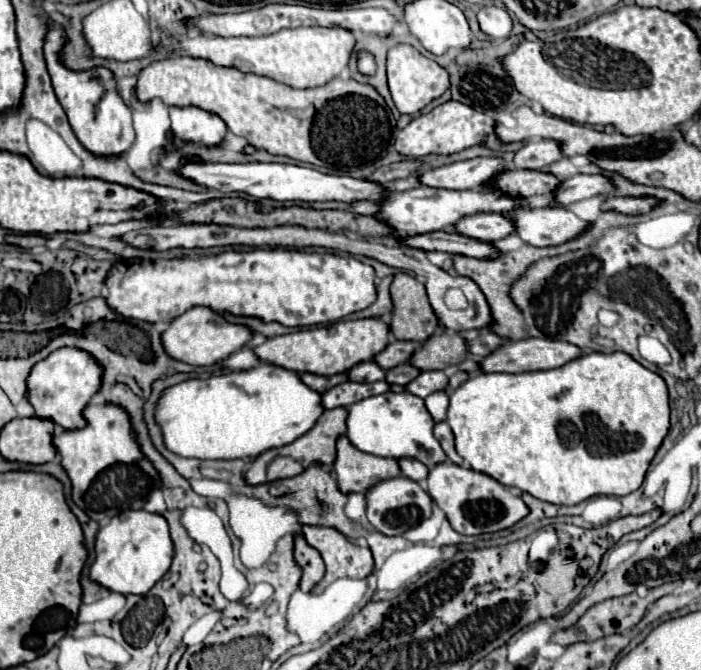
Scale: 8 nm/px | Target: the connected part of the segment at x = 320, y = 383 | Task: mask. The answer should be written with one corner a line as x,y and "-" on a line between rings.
302,374
300,378
302,378
302,382
304,382
308,388
312,388
312,390
316,390
316,392
320,392
320,394
328,392
330,388
334,388
334,386
338,386
338,384
342,384
342,382
348,382
348,376
346,376
346,374
334,374
334,376

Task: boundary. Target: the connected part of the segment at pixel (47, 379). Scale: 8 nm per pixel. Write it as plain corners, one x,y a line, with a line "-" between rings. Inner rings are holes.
80,348
54,350
48,358
38,362
28,376
28,394
32,406
36,408
36,416
50,418
68,430
84,428
86,418
82,416
82,410
86,408
90,398
100,390
102,374
104,370
100,362
90,352

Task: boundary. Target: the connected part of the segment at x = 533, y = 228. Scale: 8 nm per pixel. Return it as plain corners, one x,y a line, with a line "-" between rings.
552,194
528,198
524,212
512,212
516,234
532,246
560,246
582,236
590,222
578,218
564,206
550,206

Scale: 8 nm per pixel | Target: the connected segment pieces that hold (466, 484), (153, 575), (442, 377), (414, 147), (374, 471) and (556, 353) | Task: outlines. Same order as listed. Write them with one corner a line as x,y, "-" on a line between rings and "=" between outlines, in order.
450,460
438,464
434,470
430,470
428,494
438,504
438,508
444,510
452,528
466,536
490,534
490,532
512,528
516,522
520,522
524,516
530,514
530,508
524,504
524,500
520,496
512,494
498,480
490,478
488,474
476,472
472,468
452,464
=
128,510
100,528
96,536
96,562
90,568
90,576
98,584
126,596
146,594
168,572
172,556
174,548
166,518
146,510
=
422,372
414,382
410,382
408,386
408,392
420,396
420,398
426,398
434,392
440,392
440,390
446,390
448,388
448,376
444,372
=
448,100
436,106
432,112
414,118
404,130
398,130
394,148
408,158
422,158
426,154
454,154
482,142
482,138
486,138
492,132
494,120
490,116
480,114
462,102
=
342,436
338,440
338,456
334,462
338,486
344,494
348,492
366,492
376,482
402,476
398,460
372,456
368,452
358,450
352,442
=
526,338
512,342
494,350
482,360
484,372
530,372
530,370
552,370
560,368
584,354
582,348
548,338

